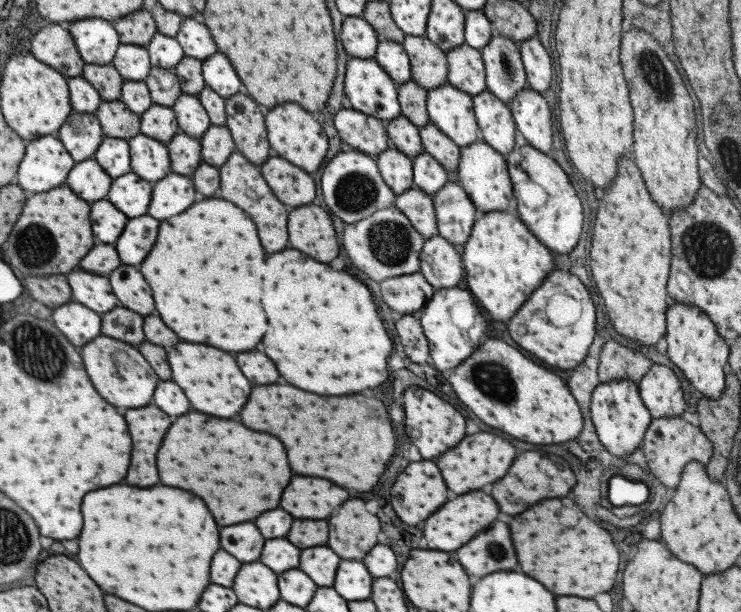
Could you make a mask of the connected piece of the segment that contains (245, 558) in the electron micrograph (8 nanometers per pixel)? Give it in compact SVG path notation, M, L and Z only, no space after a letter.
M249 522L233 524L219 528L219 544L225 552L235 556L239 562L253 562L259 558L263 536Z

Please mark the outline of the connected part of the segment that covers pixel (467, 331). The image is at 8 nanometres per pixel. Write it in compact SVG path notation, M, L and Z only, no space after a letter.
M459 288L435 289L421 308L419 322L428 342L431 365L437 370L451 370L480 345L485 330L485 322L477 308L474 297Z

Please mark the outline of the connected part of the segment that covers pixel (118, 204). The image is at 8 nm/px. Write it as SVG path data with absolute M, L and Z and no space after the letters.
M129 171L129 174L111 180L106 199L119 212L133 218L133 216L141 216L147 212L151 188L152 184L149 186L146 180L139 178L136 174L131 174Z

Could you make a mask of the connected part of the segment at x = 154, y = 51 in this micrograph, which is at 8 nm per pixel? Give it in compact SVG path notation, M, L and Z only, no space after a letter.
M155 33L144 46L152 67L172 70L185 55L180 44L163 34Z

